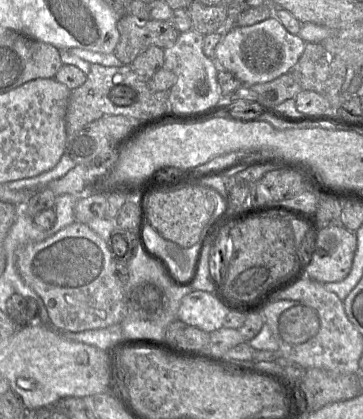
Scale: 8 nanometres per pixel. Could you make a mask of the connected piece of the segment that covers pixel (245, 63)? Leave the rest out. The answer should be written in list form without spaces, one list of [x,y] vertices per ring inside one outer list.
[[[270,16],[251,26],[237,26],[223,35],[215,48],[214,61],[250,86],[290,72],[301,57],[305,44],[298,34],[289,33],[276,17]]]

